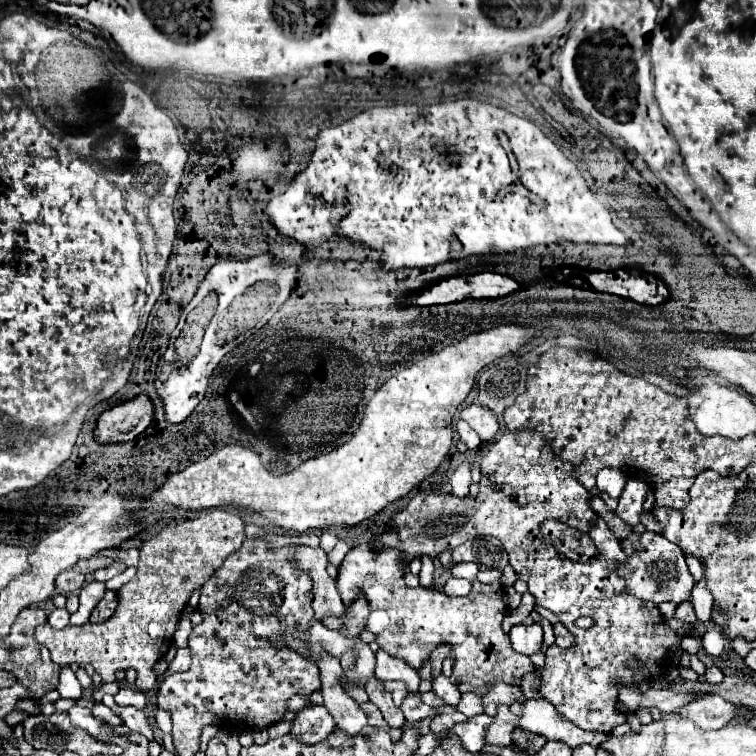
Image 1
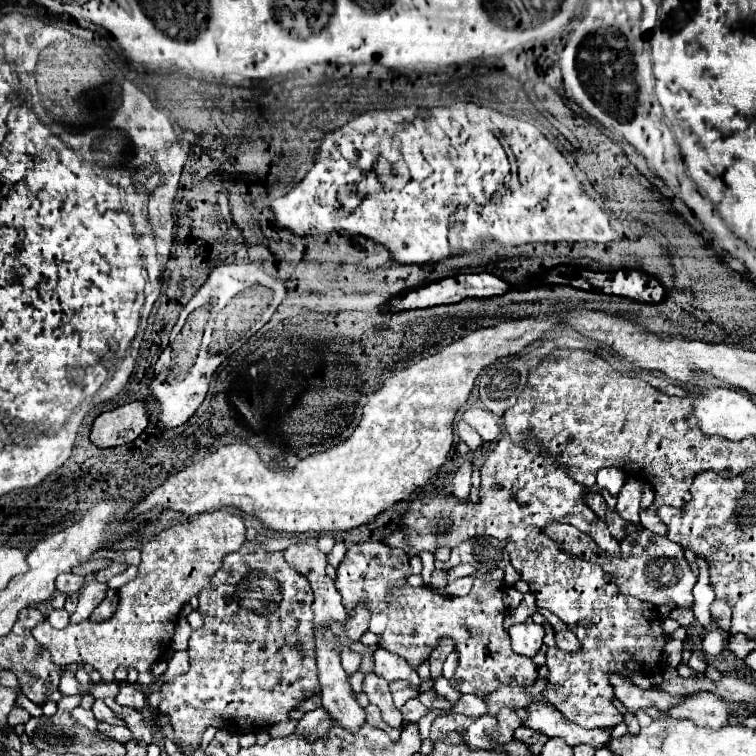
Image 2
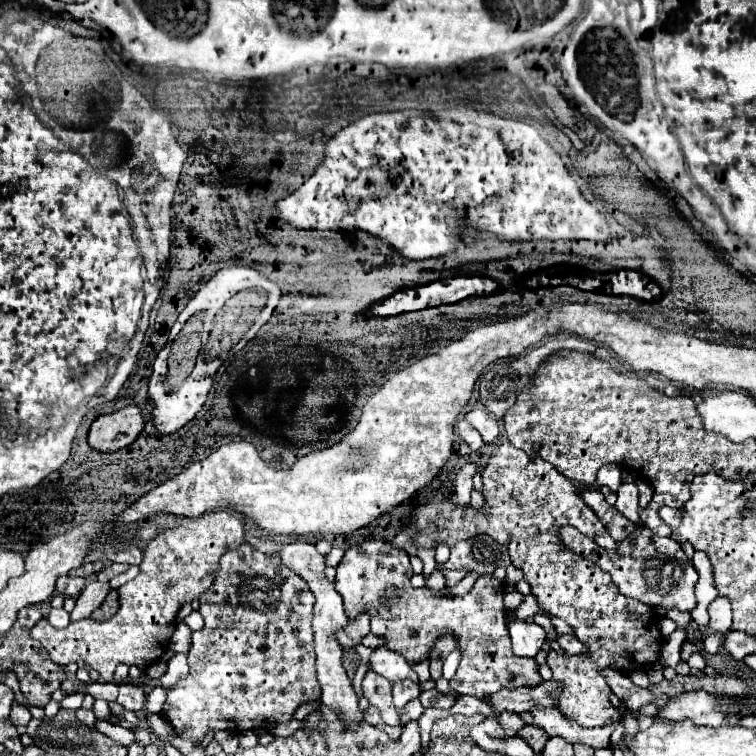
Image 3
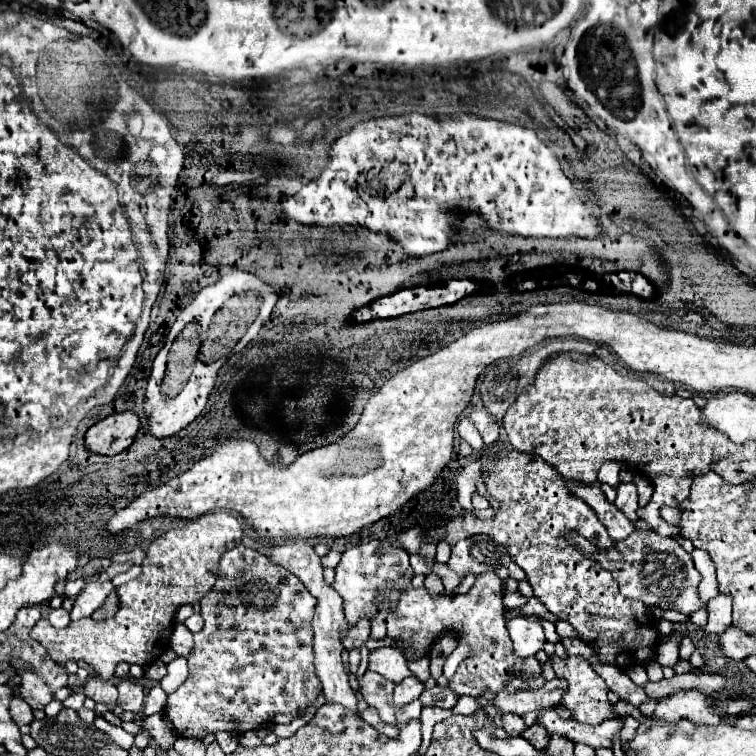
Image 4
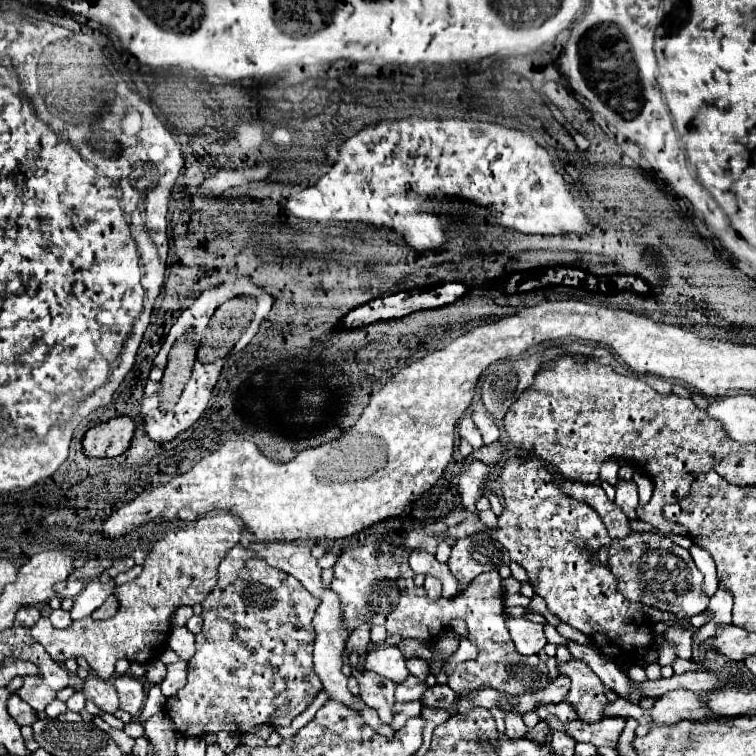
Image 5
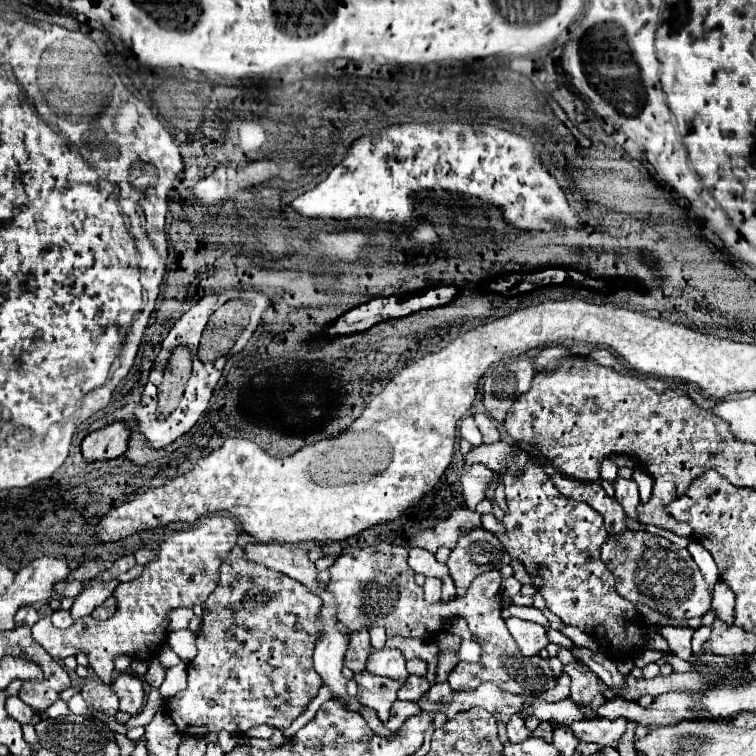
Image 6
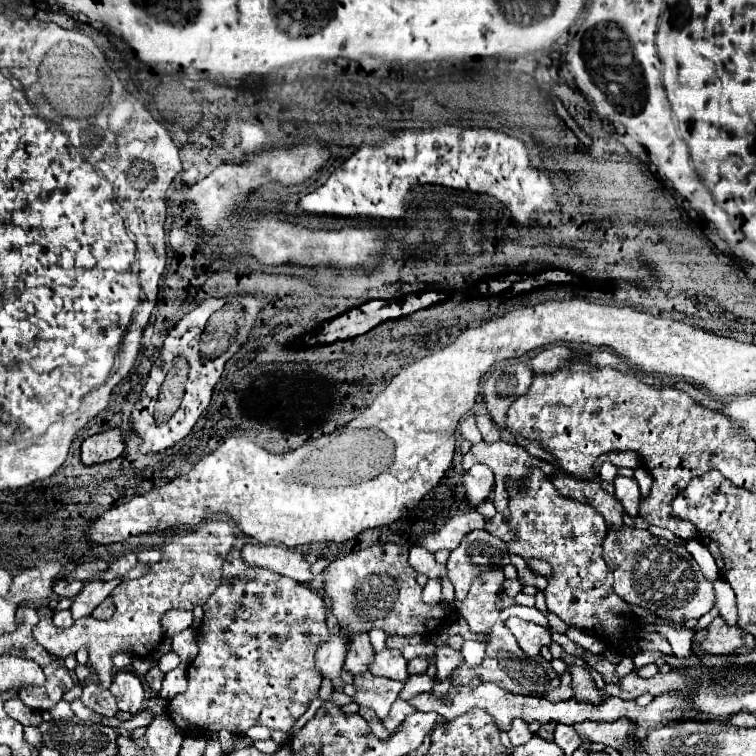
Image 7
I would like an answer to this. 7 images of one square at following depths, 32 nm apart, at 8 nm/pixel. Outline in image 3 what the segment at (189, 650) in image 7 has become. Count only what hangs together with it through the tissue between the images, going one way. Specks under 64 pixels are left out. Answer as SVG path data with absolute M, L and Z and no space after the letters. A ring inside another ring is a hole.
M178 622L176 624L176 630L172 634L172 640L170 640L172 642L172 650L186 654L190 650L190 644L192 644L190 634L192 634L192 630L184 622Z

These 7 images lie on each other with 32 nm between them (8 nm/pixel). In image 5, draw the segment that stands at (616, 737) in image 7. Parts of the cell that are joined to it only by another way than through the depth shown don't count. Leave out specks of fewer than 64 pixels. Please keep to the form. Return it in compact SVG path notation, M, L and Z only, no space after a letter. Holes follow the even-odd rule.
M550 716L546 722L552 732L564 730L564 732L572 734L572 738L576 742L590 742L594 746L612 746L612 748L616 748L618 738L626 726L624 718L602 718L598 722L574 720L570 724L560 724L560 720Z

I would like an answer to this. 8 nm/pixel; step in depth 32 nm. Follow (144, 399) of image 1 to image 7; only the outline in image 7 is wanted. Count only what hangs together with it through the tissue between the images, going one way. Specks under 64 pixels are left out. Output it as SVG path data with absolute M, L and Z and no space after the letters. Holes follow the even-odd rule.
M112 428L112 430L106 430L102 434L86 438L82 442L80 460L86 466L94 466L94 464L110 462L110 460L118 458L122 452L124 452L122 432L118 428Z

